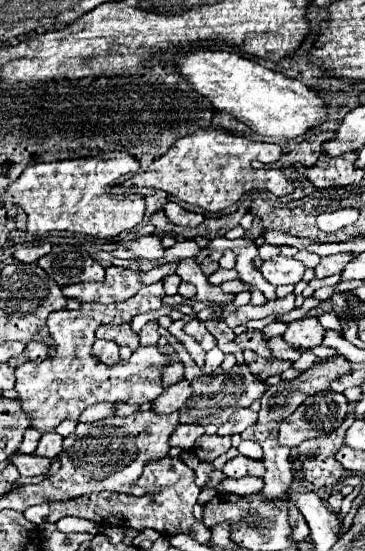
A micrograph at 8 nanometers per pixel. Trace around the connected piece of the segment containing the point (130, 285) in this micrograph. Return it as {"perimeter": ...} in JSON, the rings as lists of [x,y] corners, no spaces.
{"perimeter":[[[179,261],[159,265],[151,271],[131,271],[123,267],[107,267],[105,281],[101,283],[79,283],[79,285],[69,285],[65,287],[65,295],[85,301],[95,301],[95,303],[121,303],[131,299],[141,287],[151,285],[161,281],[163,277],[175,273]]]}

